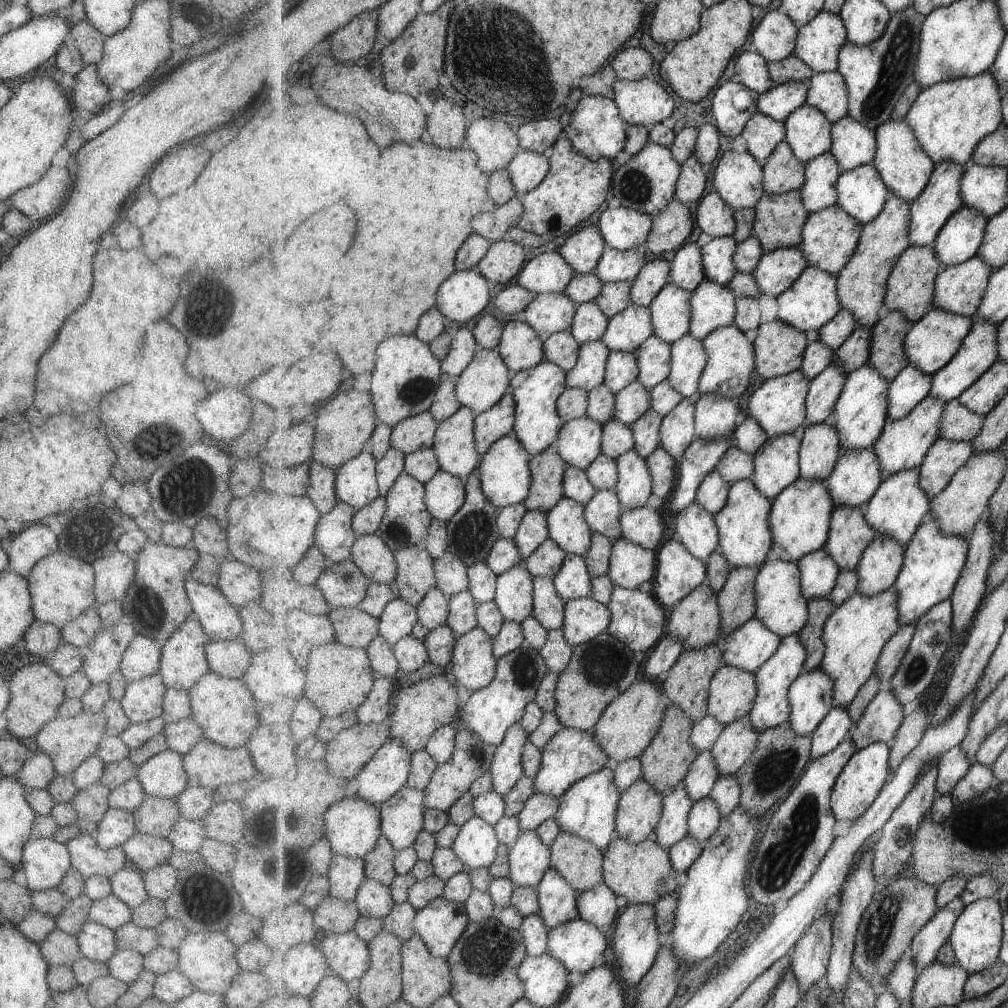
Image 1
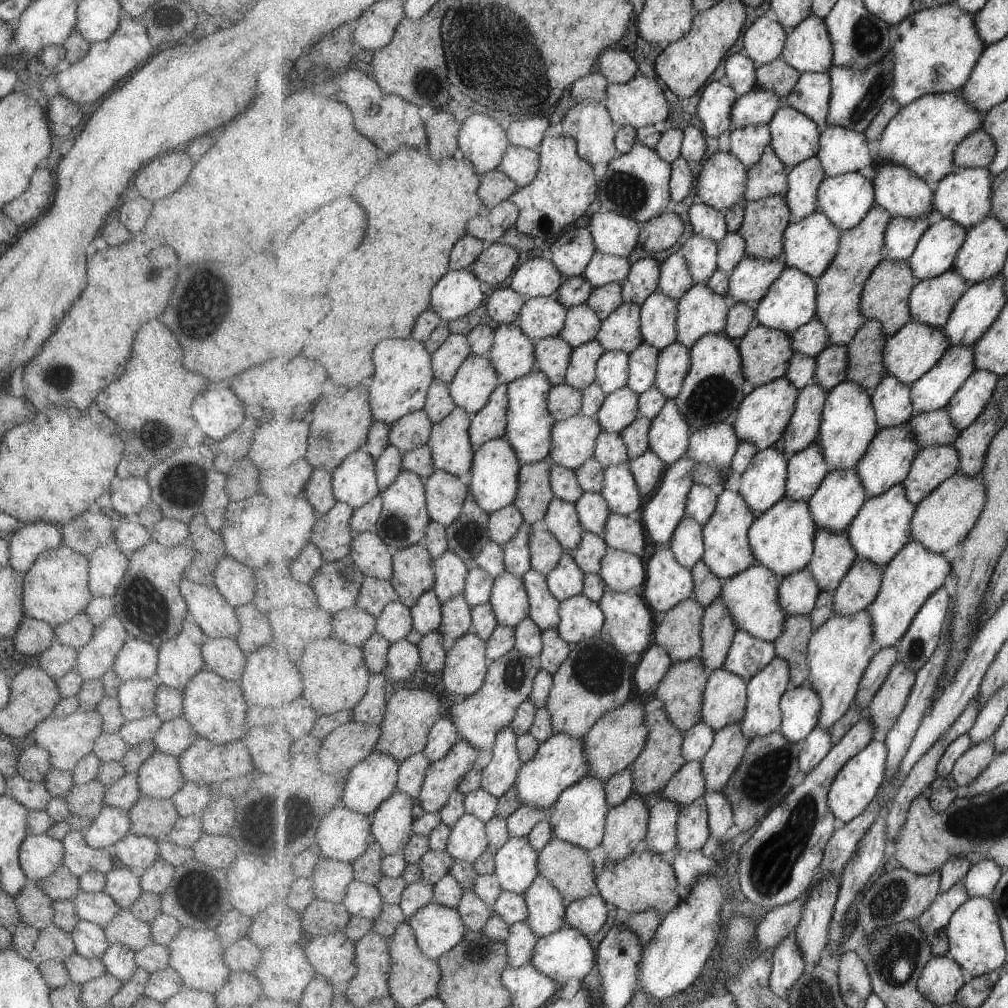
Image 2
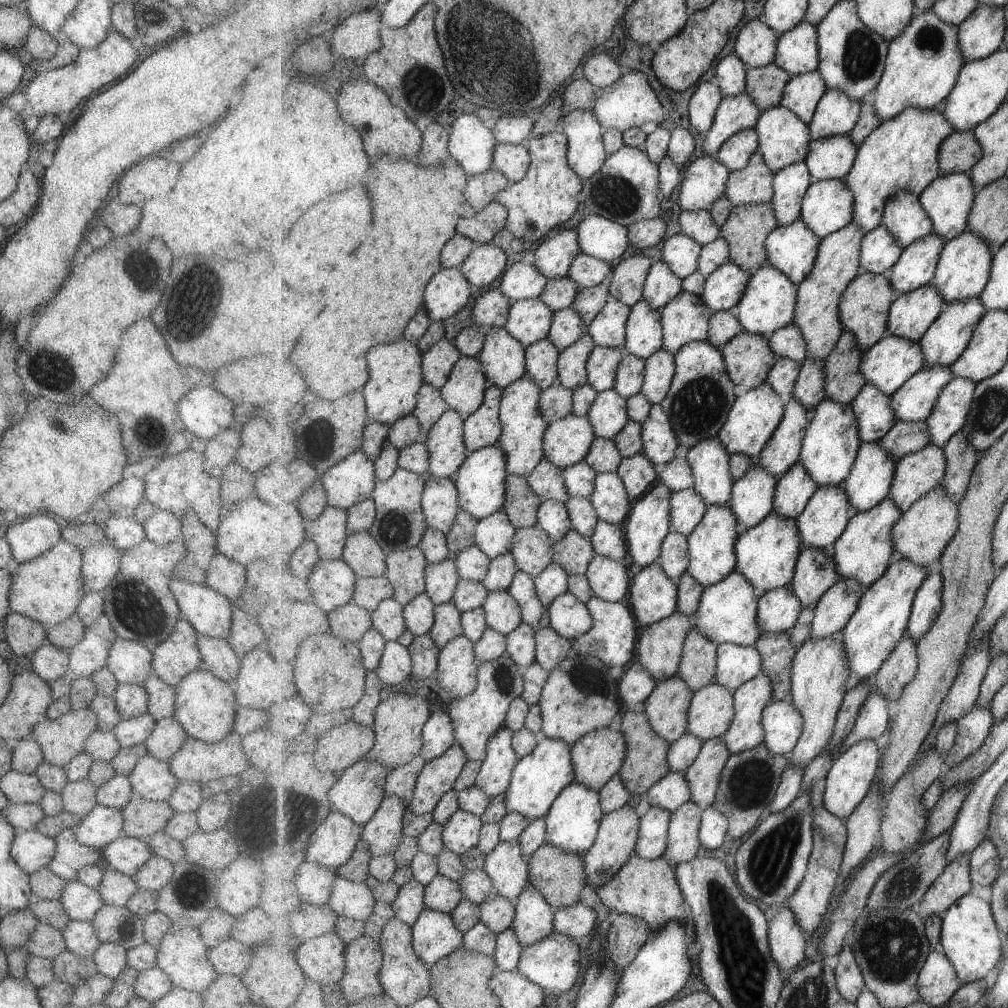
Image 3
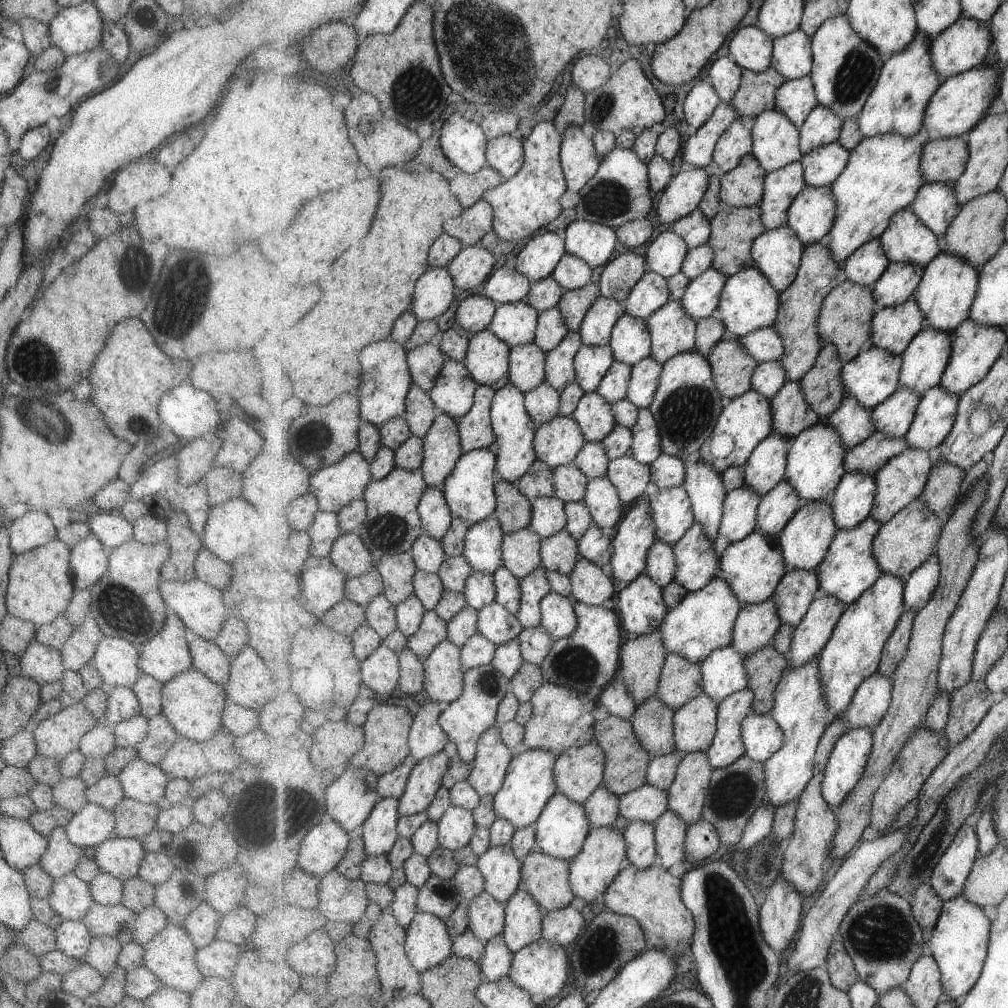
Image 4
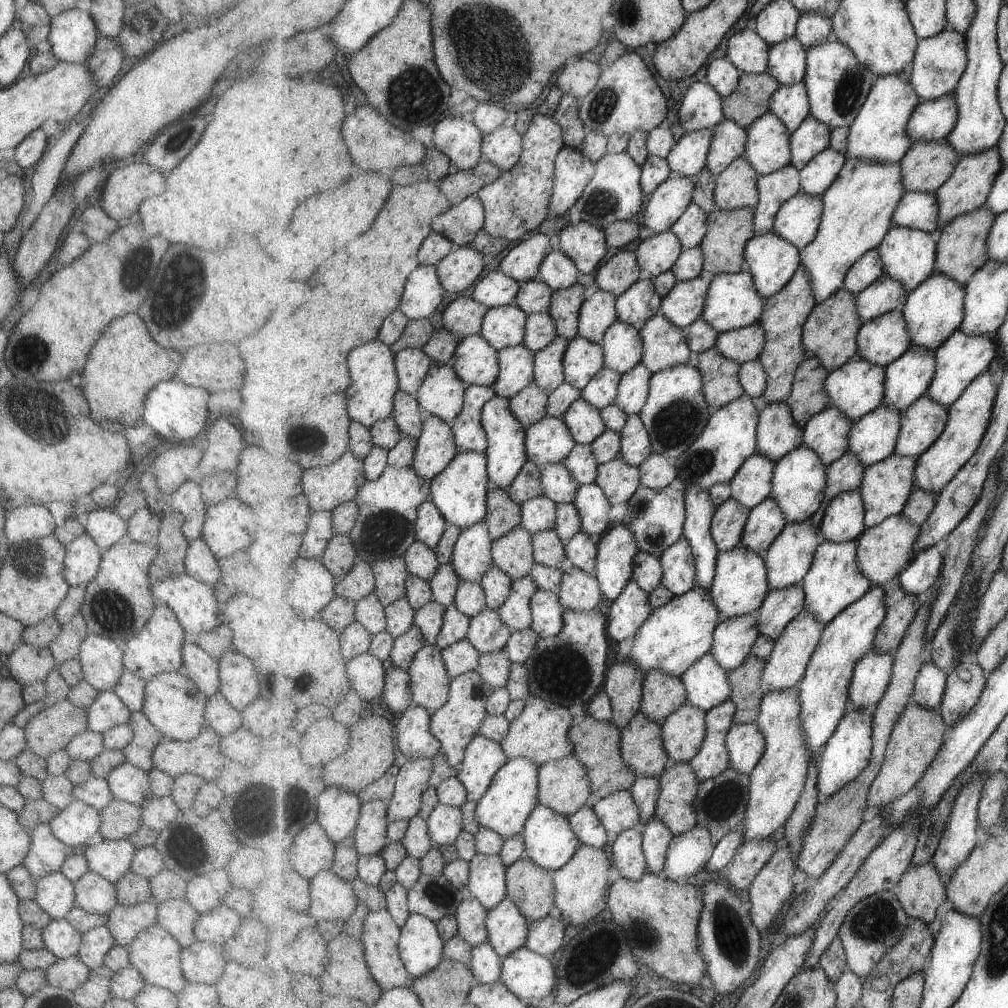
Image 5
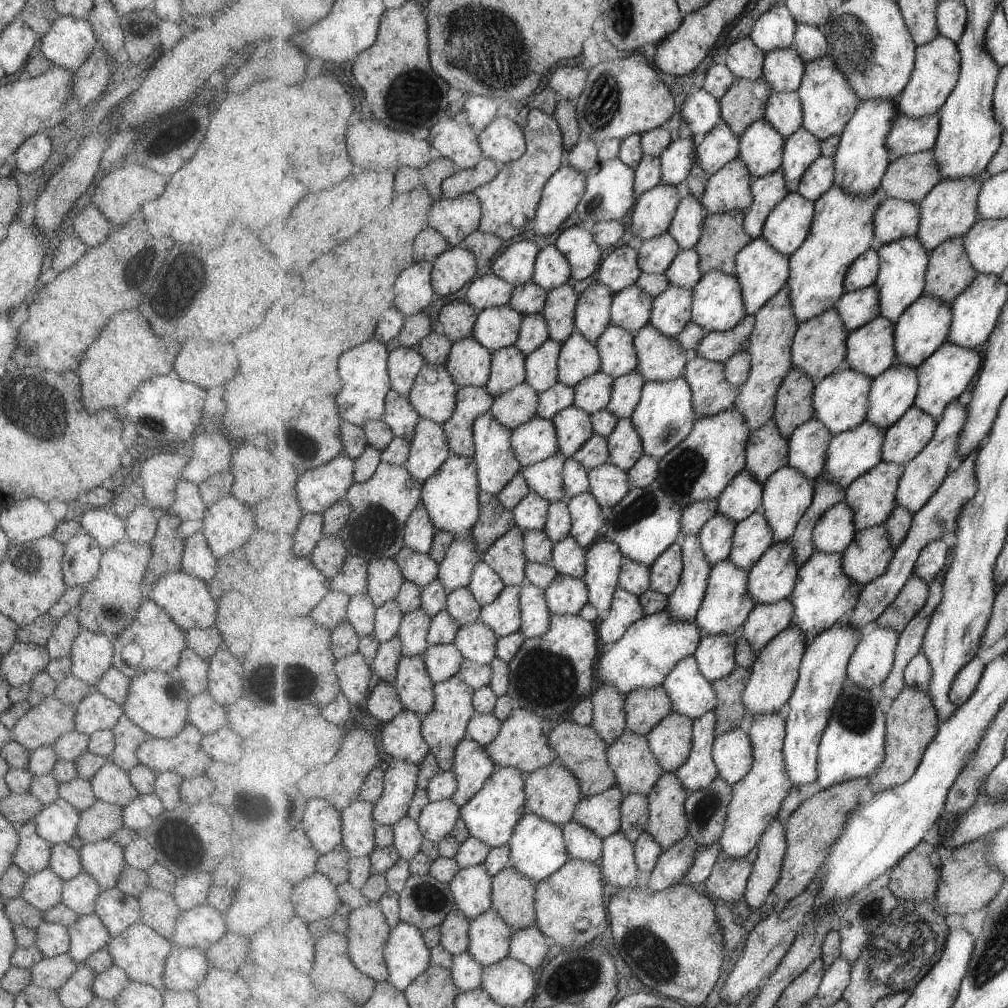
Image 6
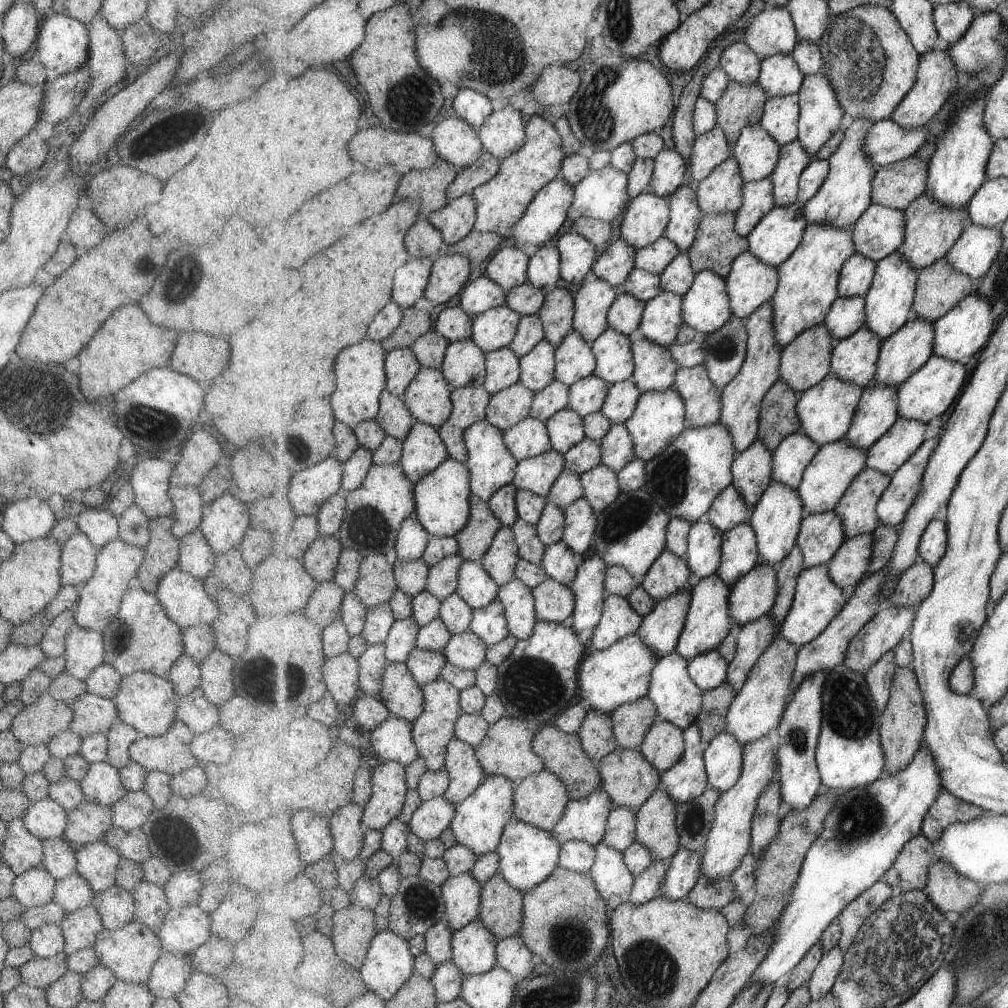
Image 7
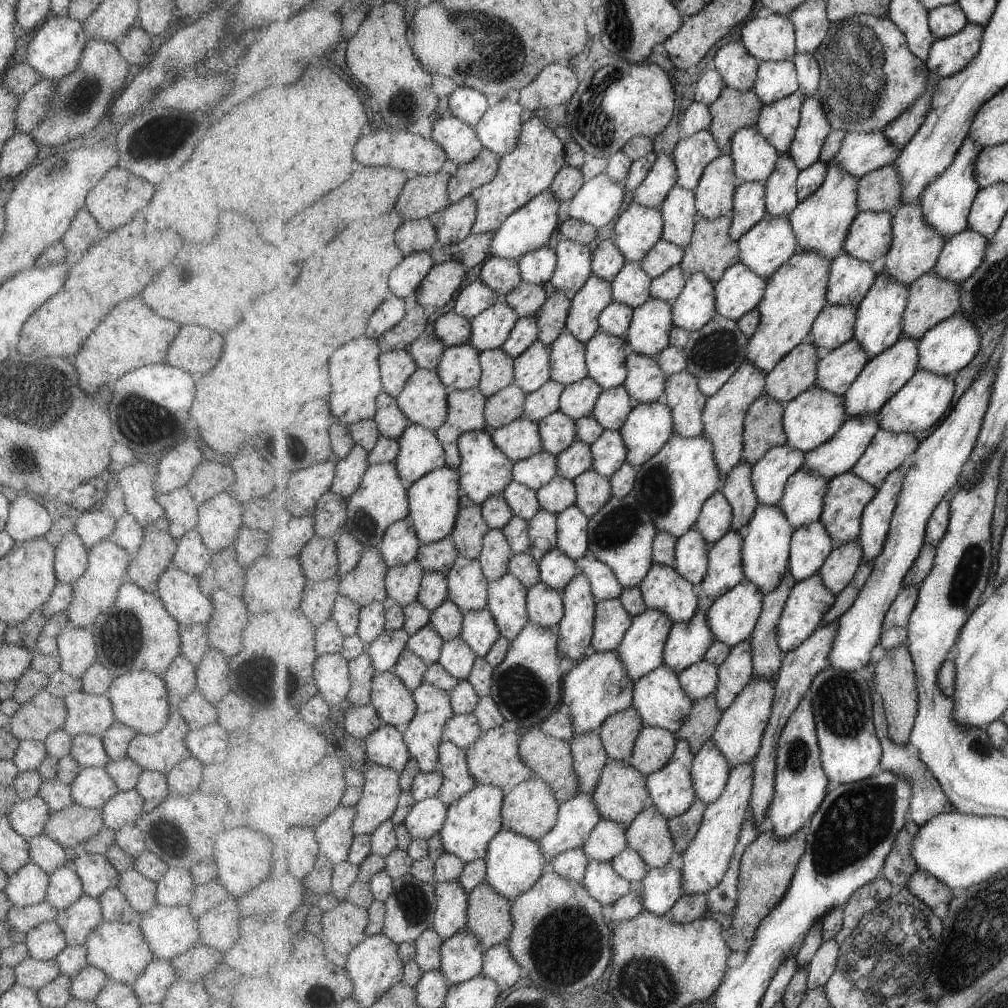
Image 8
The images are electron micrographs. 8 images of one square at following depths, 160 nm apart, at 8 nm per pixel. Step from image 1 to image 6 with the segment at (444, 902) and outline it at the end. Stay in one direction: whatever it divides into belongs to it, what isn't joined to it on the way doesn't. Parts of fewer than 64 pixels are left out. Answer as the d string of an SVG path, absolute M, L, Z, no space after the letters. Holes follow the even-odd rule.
M399 924L385 944L385 962L389 968L387 982L401 992L407 991L432 966L431 949L427 948L425 934L413 924Z

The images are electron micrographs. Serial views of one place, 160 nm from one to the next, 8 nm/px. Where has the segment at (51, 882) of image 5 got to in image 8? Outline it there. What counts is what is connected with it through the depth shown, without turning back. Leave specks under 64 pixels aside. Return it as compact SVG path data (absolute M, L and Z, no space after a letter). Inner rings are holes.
M35 864L21 866L7 878L2 894L15 907L27 907L44 901L47 889L47 874Z

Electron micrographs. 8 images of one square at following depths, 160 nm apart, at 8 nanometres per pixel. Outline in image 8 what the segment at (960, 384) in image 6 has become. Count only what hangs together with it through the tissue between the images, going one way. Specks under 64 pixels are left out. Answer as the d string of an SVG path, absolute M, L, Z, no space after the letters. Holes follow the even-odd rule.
M919 370L909 383L901 388L897 395L889 400L888 404L879 412L879 422L882 429L891 430L895 433L919 434L925 430L931 430L937 426L947 412L951 410L953 398L955 398L955 382L953 377L935 374L929 370Z

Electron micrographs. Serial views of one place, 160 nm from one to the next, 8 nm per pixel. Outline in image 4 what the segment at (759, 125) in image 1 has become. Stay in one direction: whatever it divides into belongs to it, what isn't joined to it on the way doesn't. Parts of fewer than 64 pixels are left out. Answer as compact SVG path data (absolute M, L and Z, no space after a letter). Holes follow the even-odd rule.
M736 121L717 143L714 162L724 173L728 173L741 164L744 156L752 154L753 145L752 130Z

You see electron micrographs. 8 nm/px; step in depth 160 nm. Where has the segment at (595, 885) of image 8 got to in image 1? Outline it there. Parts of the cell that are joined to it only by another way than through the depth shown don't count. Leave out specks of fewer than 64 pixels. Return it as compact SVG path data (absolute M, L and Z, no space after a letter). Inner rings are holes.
M685 784L664 798L664 814L654 836L661 846L670 848L690 834L689 815L695 805Z

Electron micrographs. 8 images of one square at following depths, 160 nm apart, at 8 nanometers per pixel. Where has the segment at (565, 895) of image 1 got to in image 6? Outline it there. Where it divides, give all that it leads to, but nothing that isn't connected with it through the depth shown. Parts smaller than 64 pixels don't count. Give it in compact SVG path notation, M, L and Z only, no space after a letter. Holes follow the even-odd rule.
M492 908L470 922L469 952L481 966L489 966L509 957L511 926Z

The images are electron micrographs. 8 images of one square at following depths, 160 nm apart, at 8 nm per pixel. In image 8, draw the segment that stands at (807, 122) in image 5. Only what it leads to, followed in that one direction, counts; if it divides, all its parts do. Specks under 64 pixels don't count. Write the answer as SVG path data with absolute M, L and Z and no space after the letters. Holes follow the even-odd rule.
M789 153L780 156L776 172L766 183L765 202L771 216L790 216L800 204L798 180L800 168Z

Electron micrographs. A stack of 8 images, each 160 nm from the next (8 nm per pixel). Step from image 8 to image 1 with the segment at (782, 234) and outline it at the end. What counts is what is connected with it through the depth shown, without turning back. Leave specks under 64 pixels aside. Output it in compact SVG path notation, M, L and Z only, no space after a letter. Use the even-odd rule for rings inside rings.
M875 163L845 171L836 184L838 204L861 224L871 223L884 210L890 188L882 179Z

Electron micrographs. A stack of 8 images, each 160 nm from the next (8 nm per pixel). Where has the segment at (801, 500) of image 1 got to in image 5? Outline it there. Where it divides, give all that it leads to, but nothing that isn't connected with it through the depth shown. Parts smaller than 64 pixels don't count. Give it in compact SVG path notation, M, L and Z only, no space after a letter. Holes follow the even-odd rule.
M741 544L733 550L720 551L710 592L723 620L759 612L770 591L768 574L768 562L756 550Z

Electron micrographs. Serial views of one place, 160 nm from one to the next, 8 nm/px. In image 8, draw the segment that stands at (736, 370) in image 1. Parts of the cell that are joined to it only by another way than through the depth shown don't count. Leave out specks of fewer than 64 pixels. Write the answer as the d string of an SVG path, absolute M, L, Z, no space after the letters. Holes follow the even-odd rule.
M665 399L653 404L638 403L620 432L627 447L627 463L643 467L675 436L673 410Z

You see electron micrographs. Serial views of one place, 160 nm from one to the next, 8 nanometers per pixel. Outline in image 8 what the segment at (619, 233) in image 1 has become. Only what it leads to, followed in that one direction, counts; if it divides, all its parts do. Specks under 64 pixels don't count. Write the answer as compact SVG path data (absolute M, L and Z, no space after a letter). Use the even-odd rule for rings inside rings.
M565 238L557 243L555 250L558 264L550 283L556 292L565 291L571 296L592 279L594 252L587 245Z

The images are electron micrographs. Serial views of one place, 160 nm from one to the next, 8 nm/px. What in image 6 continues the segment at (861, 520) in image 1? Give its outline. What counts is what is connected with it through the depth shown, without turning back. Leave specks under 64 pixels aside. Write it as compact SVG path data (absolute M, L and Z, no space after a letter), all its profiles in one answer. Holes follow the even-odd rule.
M791 599L775 604L759 604L741 629L741 637L759 655L781 632L791 627L794 609Z

